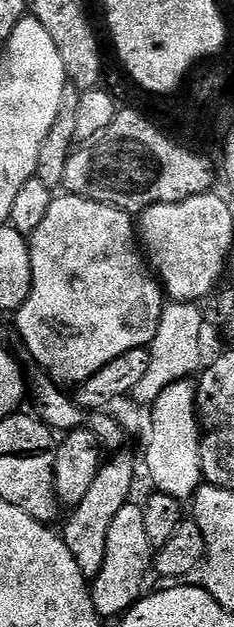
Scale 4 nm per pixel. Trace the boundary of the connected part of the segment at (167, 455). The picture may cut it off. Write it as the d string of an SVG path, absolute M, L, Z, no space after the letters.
M192 380L171 383L169 387L151 404L153 418L149 421L149 446L145 449L145 465L149 468L149 477L153 480L152 488L159 493L166 493L184 502L192 498L201 488L201 435L202 427L197 415L197 387Z

